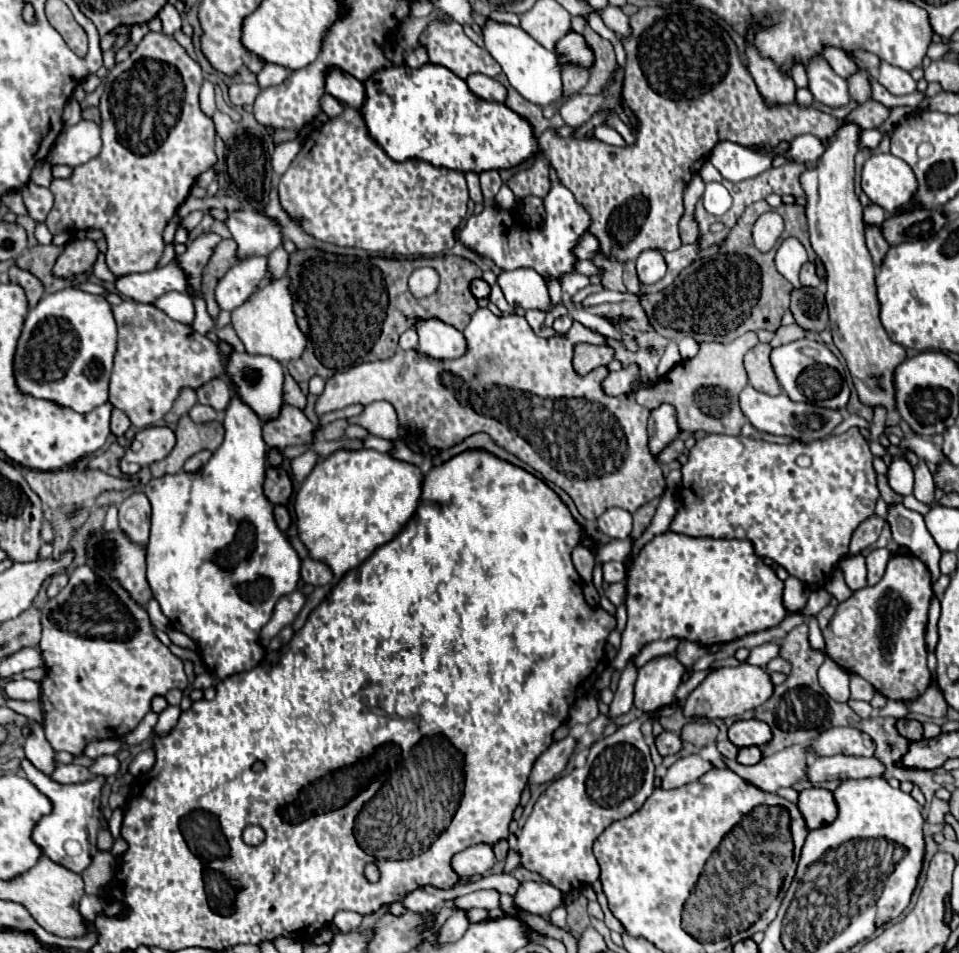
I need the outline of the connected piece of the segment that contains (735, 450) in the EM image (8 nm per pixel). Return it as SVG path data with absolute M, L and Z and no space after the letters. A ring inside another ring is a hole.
M857 427L843 435L819 439L817 443L771 443L751 437L729 435L705 435L697 439L689 451L689 461L681 467L683 483L679 495L683 505L671 523L671 531L691 537L715 537L715 539L749 539L755 545L759 557L771 557L783 565L789 575L801 579L809 587L821 587L831 575L833 565L849 549L849 541L857 525L875 513L875 501L879 489L875 483L873 455L869 443ZM797 457L811 457L811 467L799 467Z

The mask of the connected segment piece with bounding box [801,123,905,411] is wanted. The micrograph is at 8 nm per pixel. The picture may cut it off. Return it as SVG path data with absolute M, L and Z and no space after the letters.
M847 123L837 131L835 139L825 141L827 143L825 155L803 173L801 185L807 193L807 219L809 219L811 245L826 269L825 301L829 307L829 329L833 333L833 341L841 351L841 355L845 357L859 401L867 407L881 405L887 411L893 411L895 409L893 375L895 367L905 361L905 347L889 339L879 319L881 303L877 303L877 287L873 283L875 265L865 245L863 205L859 203L853 189L853 179L855 179L853 157L859 151L857 145L859 131L861 129L857 125Z

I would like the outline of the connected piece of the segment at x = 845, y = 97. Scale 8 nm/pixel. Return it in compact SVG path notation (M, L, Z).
M821 55L813 57L811 63L807 65L807 77L809 77L809 91L819 103L835 109L845 107L851 101L847 81L841 79Z

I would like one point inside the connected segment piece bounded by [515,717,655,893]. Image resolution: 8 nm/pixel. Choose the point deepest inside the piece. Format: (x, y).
(556, 840)

